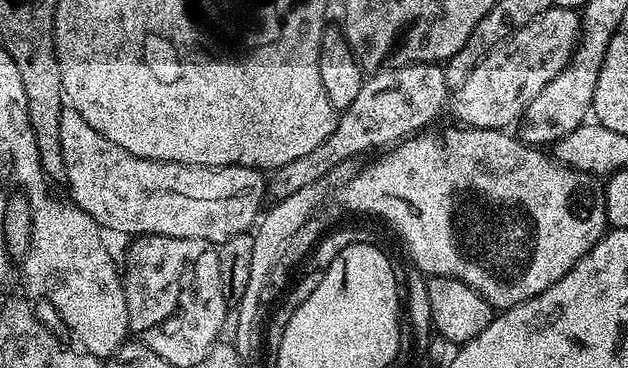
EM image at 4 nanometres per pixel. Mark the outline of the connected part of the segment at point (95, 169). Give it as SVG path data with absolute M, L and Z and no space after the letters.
M65 106L62 110L58 135L59 140L62 141L62 162L66 162L66 187L68 187L69 192L67 192L67 195L72 203L77 204L86 214L90 214L90 218L94 218L94 222L98 222L101 229L107 230L109 233L111 233L110 231L121 232L122 235L128 236L127 238L137 236L202 238L206 242L219 246L230 238L234 238L234 234L249 231L257 223L258 217L261 215L262 207L260 208L260 203L265 203L266 200L266 180L255 168L239 168L233 164L229 168L195 168L192 164L175 164L174 162L138 158L134 154L122 150L122 146L114 146L114 142L110 142L110 138L102 138L102 134L98 134L98 130L94 130L89 126L86 118L82 118L82 114L78 114L78 110L74 110L70 106Z

